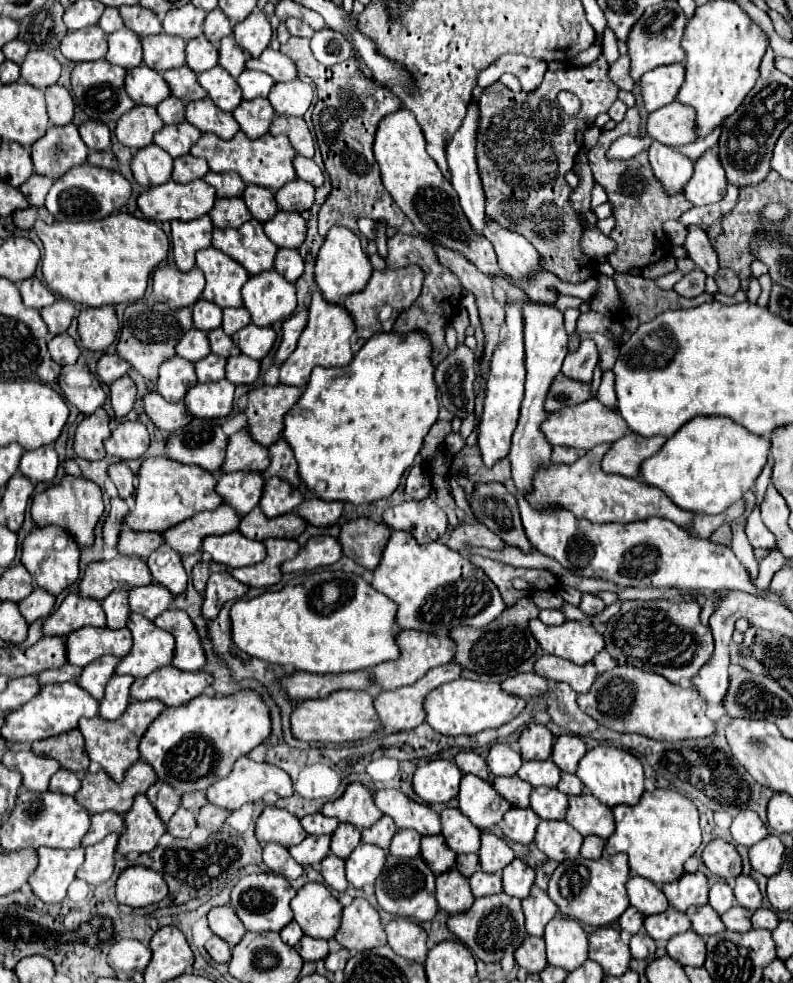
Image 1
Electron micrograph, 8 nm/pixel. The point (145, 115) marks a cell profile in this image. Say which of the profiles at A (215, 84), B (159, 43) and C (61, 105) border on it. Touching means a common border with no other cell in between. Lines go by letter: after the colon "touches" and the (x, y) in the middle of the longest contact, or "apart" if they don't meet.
A: apart
B: apart
C: apart

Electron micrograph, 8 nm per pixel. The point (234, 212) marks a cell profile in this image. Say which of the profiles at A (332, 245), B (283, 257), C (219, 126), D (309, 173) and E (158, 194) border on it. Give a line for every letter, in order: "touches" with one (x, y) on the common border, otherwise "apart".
A: apart
B: apart
C: apart
D: apart
E: touches (212, 206)

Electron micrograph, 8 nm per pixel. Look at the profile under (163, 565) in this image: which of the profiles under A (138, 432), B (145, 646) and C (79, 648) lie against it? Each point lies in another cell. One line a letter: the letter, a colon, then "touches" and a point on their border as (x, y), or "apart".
A: apart
B: apart
C: apart

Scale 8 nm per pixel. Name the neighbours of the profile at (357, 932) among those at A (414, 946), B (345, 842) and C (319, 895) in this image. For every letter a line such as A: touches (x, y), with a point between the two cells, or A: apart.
A: touches (385, 933)
B: apart
C: touches (339, 925)

